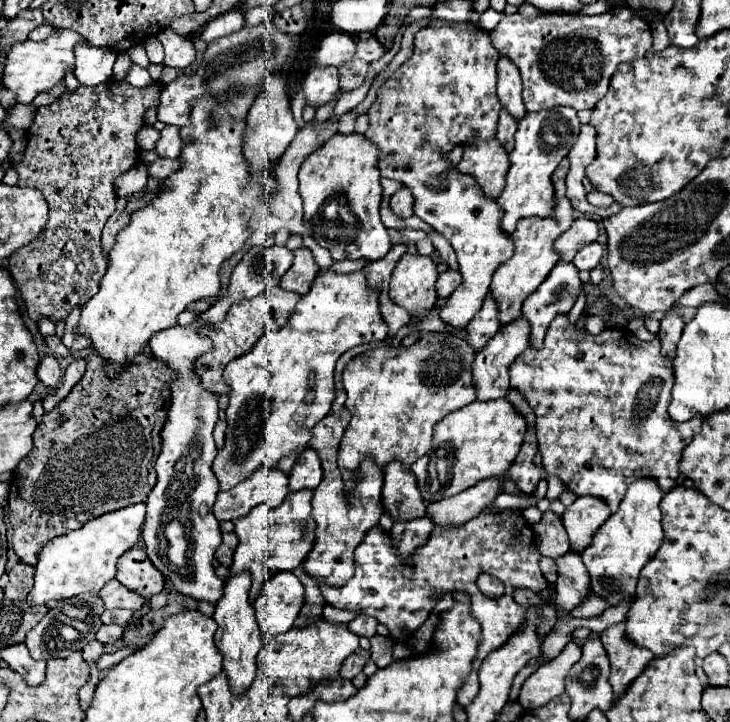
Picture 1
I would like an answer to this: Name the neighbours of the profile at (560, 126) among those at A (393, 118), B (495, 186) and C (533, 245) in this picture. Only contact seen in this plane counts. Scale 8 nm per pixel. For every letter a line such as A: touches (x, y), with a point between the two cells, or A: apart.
A: touches (502, 217)
B: touches (506, 174)
C: touches (554, 198)

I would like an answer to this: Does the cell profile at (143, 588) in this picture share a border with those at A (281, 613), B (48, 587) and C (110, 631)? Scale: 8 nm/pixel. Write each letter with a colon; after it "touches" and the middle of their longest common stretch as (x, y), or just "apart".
A: apart
B: touches (119, 557)
C: apart

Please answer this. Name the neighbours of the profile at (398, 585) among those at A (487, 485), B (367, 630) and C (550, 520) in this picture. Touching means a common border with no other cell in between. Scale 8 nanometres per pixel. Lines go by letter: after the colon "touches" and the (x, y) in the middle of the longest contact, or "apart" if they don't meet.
A: touches (462, 522)
B: touches (370, 616)
C: touches (535, 541)

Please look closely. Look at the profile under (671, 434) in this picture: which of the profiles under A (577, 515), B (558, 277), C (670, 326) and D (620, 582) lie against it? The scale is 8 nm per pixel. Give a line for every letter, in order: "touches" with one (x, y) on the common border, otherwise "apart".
A: touches (599, 498)
B: touches (546, 330)
C: touches (661, 347)
D: touches (633, 481)

